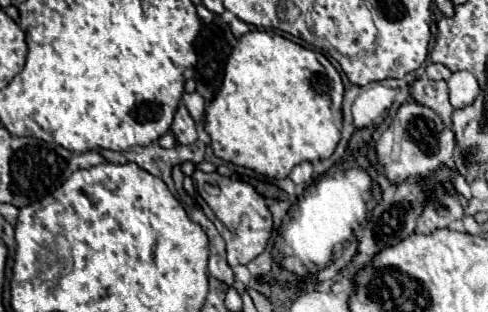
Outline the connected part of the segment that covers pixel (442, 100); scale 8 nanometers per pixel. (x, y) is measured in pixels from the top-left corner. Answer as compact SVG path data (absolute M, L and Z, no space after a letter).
M415 80L415 84L411 86L411 96L419 104L425 104L425 106L433 108L441 116L441 120L445 122L445 126L451 126L453 106L449 104L449 90L447 90L447 82L445 80L427 82L423 86L423 94L421 94L421 80Z

